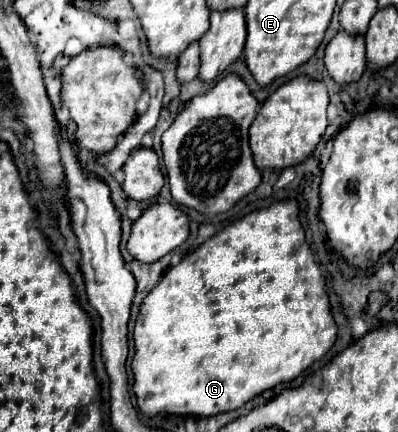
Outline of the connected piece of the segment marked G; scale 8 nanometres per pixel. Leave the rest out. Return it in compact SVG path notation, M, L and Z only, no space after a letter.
M281 200L281 202L275 202L267 208L255 210L251 214L231 222L221 232L217 232L215 236L205 240L197 250L187 254L179 264L171 266L165 272L165 276L161 276L159 284L145 296L139 316L137 316L137 322L135 322L133 336L135 336L135 348L137 348L137 354L133 360L133 372L135 372L133 390L137 396L139 410L143 410L143 414L147 414L147 416L155 416L161 412L177 414L177 416L215 416L219 412L229 412L229 410L243 406L247 400L255 398L257 394L261 394L277 384L289 382L295 376L299 376L303 370L307 370L315 360L319 360L333 346L333 342L337 338L337 324L331 314L325 276L323 276L319 264L315 262L315 256L305 240L305 230L299 220L297 202Z

